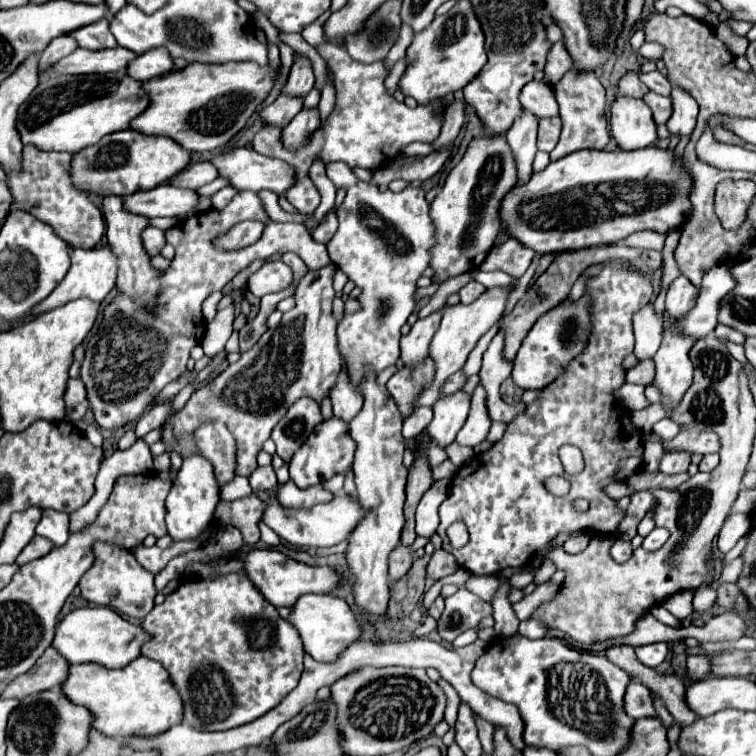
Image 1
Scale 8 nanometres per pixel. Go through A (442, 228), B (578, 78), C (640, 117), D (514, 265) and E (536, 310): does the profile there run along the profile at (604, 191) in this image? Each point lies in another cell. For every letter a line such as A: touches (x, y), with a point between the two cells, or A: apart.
A: touches (499, 206)
B: touches (580, 149)
C: touches (632, 149)
D: touches (523, 245)
E: touches (588, 247)

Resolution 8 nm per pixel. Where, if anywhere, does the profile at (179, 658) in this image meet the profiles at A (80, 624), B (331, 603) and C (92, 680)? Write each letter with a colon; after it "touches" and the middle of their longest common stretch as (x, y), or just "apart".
A: touches (144, 641)
B: touches (298, 634)
C: touches (169, 679)

